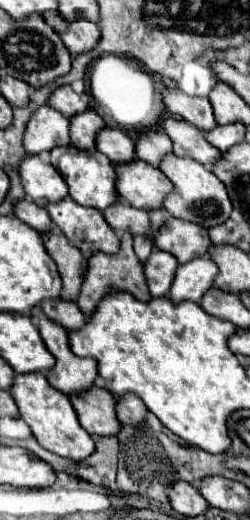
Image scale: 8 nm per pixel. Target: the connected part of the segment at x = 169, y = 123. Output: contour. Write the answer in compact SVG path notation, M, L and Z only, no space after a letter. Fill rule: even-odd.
M166 118L164 130L170 136L170 140L174 142L174 154L176 156L192 158L192 160L196 160L208 168L214 166L214 162L222 158L222 152L218 152L218 148L214 148L204 138L204 132L194 128L192 124L188 124L184 120Z

